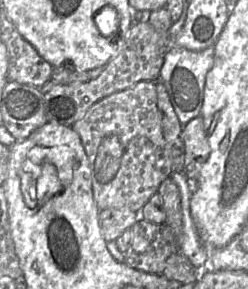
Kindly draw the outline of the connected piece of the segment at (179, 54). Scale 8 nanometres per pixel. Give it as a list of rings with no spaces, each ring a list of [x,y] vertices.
[[[172,46],[165,54],[159,80],[166,87],[175,113],[183,126],[192,119],[201,116],[206,76],[214,62],[215,46],[210,46],[202,51],[191,51]]]

